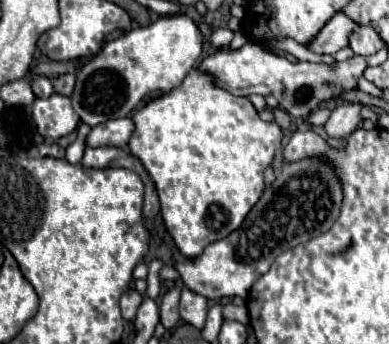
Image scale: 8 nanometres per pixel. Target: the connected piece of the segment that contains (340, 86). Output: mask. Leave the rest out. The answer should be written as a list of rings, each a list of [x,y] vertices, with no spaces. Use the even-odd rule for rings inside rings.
[[[247,42],[241,50],[219,50],[207,56],[199,64],[199,68],[213,74],[217,78],[217,84],[235,96],[273,94],[285,112],[295,118],[305,118],[309,116],[309,112],[319,108],[319,104],[331,102],[343,92],[357,90],[357,78],[345,78],[345,70],[349,70],[349,76],[359,74],[363,68],[367,68],[367,58],[353,56],[349,58],[349,62],[335,62],[333,66],[323,62],[289,62],[285,56],[277,56],[257,42]]]

